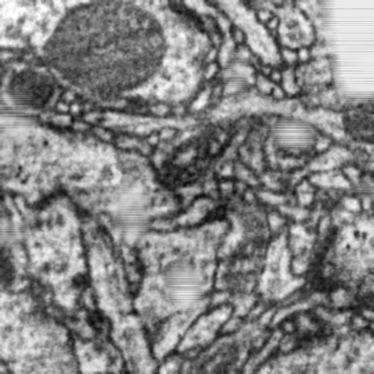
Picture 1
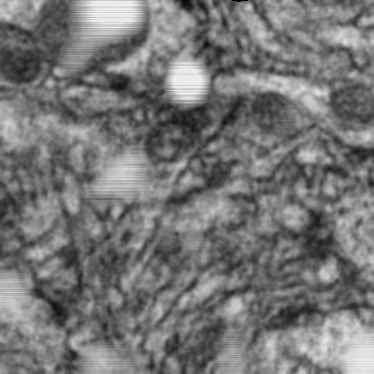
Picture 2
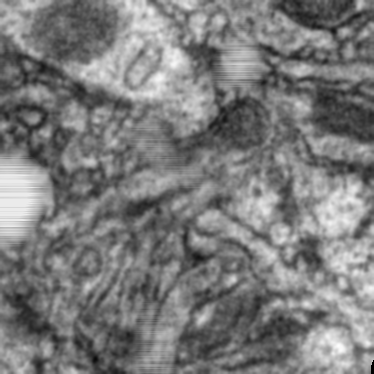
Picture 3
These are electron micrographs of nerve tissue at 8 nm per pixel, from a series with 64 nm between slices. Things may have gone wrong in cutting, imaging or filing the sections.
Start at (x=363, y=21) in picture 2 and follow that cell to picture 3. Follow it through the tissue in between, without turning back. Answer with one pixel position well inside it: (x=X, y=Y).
(x=343, y=33)

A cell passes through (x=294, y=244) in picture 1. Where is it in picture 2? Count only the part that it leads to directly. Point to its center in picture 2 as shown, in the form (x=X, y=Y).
(x=296, y=219)

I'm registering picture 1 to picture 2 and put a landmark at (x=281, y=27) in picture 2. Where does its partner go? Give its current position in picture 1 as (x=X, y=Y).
(x=295, y=51)

